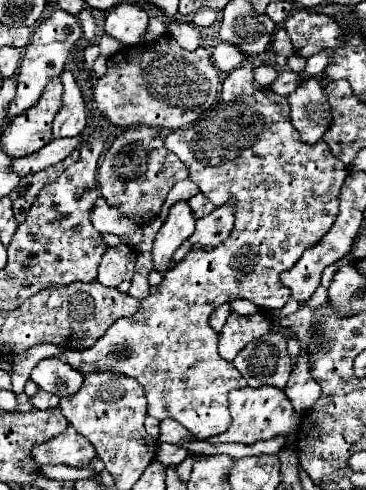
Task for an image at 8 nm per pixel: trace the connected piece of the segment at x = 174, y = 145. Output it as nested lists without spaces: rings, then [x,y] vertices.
[[[244,62],[242,66],[234,68],[234,70],[228,74],[228,78],[224,80],[224,84],[222,84],[220,102],[218,102],[214,108],[210,108],[208,114],[206,114],[200,122],[196,122],[196,126],[176,130],[176,132],[172,132],[172,134],[166,138],[166,142],[164,142],[166,148],[168,148],[170,152],[174,152],[174,154],[182,160],[182,164],[186,164],[186,168],[188,168],[188,172],[190,172],[190,180],[198,184],[200,192],[206,194],[208,200],[210,200],[214,206],[224,206],[224,202],[228,202],[230,198],[236,200],[236,214],[234,214],[234,216],[236,216],[236,222],[234,222],[234,230],[230,232],[230,236],[228,236],[220,246],[216,246],[216,248],[212,248],[212,250],[200,250],[200,248],[190,250],[190,254],[188,254],[180,264],[172,266],[172,268],[166,272],[166,276],[162,278],[162,282],[160,282],[158,286],[152,286],[152,288],[150,288],[150,296],[140,302],[140,310],[138,310],[134,316],[130,316],[130,318],[120,318],[118,322],[114,322],[114,324],[108,328],[108,332],[104,334],[104,338],[100,338],[92,348],[88,348],[88,350],[68,350],[68,352],[64,354],[64,356],[66,356],[66,362],[68,362],[72,368],[80,370],[82,374],[100,372],[100,370],[112,370],[112,372],[116,372],[116,374],[126,374],[126,376],[136,378],[136,380],[142,384],[142,388],[144,388],[144,394],[146,394],[146,400],[148,400],[148,414],[150,414],[150,416],[154,416],[154,418],[158,418],[158,420],[174,418],[174,420],[178,420],[184,428],[188,428],[188,432],[196,434],[200,440],[206,440],[206,438],[210,438],[210,436],[218,436],[218,434],[222,434],[222,432],[230,426],[228,400],[226,400],[226,398],[228,398],[228,392],[234,390],[234,388],[244,388],[244,386],[246,386],[242,374],[234,368],[234,364],[232,364],[232,362],[226,362],[224,358],[220,358],[220,354],[218,354],[218,334],[216,334],[216,332],[210,328],[210,324],[208,324],[210,314],[212,314],[218,306],[222,306],[224,302],[228,302],[230,298],[248,298],[248,300],[254,302],[258,308],[280,310],[280,308],[286,304],[286,300],[290,298],[290,290],[284,288],[284,284],[280,282],[280,274],[286,272],[286,270],[290,270],[290,268],[300,260],[302,252],[308,250],[312,244],[320,242],[320,240],[324,238],[324,234],[330,230],[332,222],[336,220],[336,214],[340,212],[340,210],[338,210],[340,188],[342,188],[342,184],[344,184],[344,178],[348,176],[348,166],[344,166],[336,156],[332,156],[332,152],[330,152],[330,148],[328,148],[326,142],[304,144],[304,142],[300,140],[298,130],[290,124],[290,106],[288,106],[288,100],[286,100],[284,96],[278,96],[278,94],[274,94],[274,92],[270,92],[270,90],[264,90],[260,84],[256,84],[254,78],[252,78],[252,68],[254,68],[254,66],[252,66],[250,62]]]

